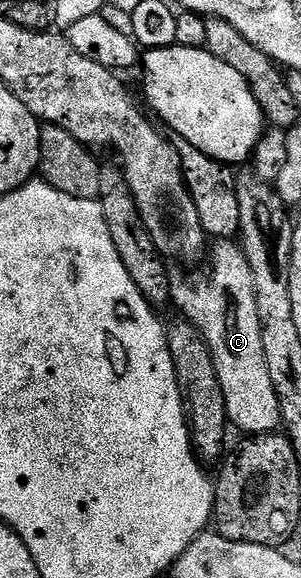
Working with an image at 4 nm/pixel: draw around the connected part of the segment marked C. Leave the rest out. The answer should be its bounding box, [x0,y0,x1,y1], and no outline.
[171,239,281,435]

